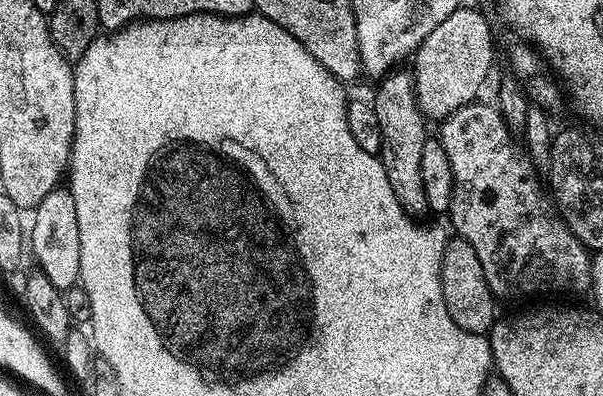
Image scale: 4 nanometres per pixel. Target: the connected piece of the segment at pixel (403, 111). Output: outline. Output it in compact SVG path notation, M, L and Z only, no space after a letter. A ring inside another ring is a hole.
M394 71L380 81L381 89L377 92L377 98L372 99L373 111L377 117L377 125L381 128L381 165L387 170L387 182L391 182L391 190L395 192L395 198L400 204L400 208L406 214L412 212L425 212L427 205L425 202L423 179L420 177L420 163L424 142L427 139L427 123L416 106L416 98L413 94L413 78L408 71Z

